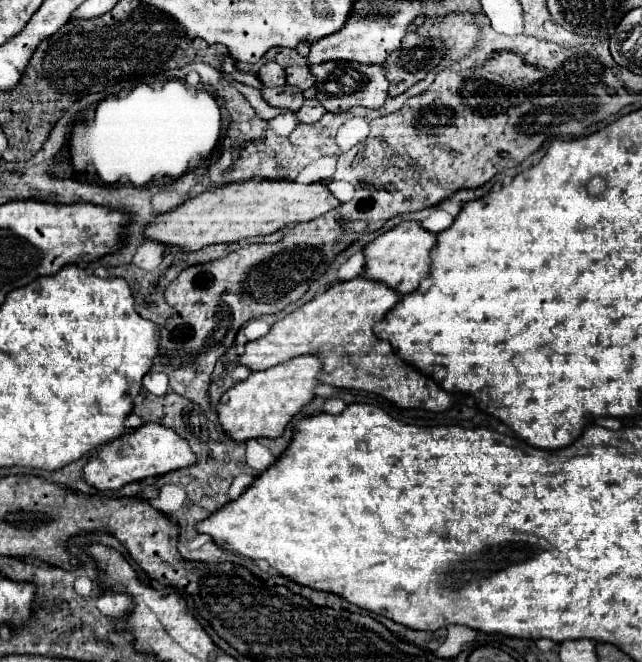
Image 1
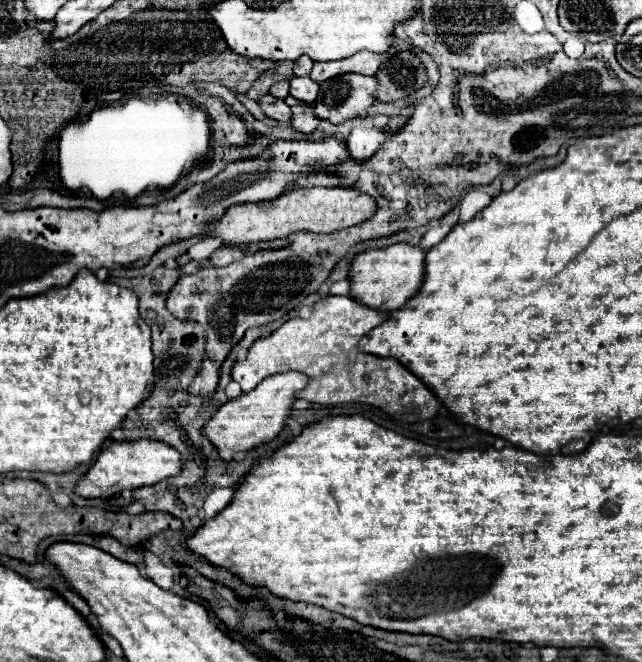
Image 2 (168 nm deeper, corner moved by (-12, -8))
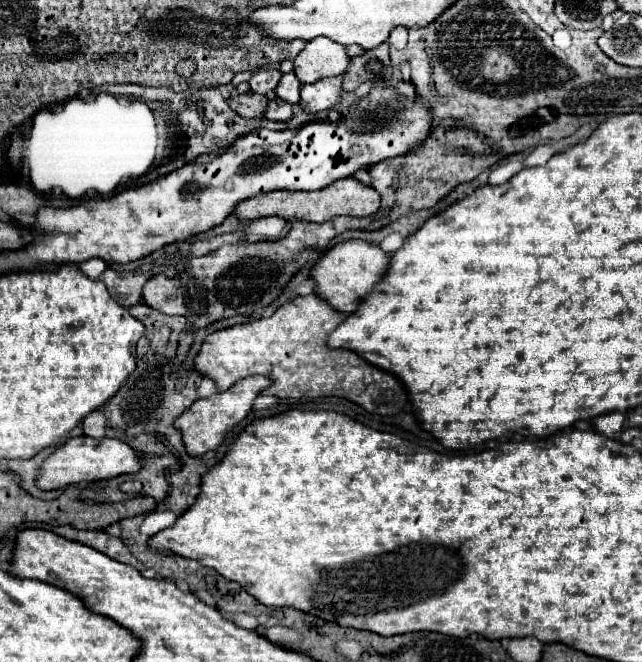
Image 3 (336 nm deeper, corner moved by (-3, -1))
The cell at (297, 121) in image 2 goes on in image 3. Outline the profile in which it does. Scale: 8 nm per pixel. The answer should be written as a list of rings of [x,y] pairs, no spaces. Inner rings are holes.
[[[273,99],[269,101],[265,117],[271,121],[289,121],[293,117],[293,105],[285,103],[283,99]]]

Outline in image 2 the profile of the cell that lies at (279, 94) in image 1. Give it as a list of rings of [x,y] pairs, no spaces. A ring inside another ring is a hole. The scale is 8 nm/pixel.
[[[266,94],[266,96],[262,96],[262,98],[258,100],[258,104],[260,104],[264,116],[268,116],[268,118],[272,118],[272,120],[282,120],[282,122],[290,124],[292,112],[290,112],[290,106],[288,106],[284,100]]]

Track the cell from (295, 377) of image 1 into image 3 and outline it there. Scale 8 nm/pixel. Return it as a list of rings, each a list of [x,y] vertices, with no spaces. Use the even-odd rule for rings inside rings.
[[[257,375],[257,377],[247,377],[245,381],[237,381],[237,385],[233,385],[231,389],[227,391],[221,391],[217,395],[211,395],[207,399],[197,399],[183,415],[177,417],[175,421],[175,427],[181,429],[183,433],[183,441],[185,441],[185,447],[189,451],[189,455],[193,457],[201,457],[205,455],[207,451],[213,451],[217,449],[227,433],[237,425],[241,423],[251,411],[253,411],[253,401],[261,395],[261,391],[265,391],[267,387],[271,385],[271,379],[269,377],[263,377],[263,375]]]

